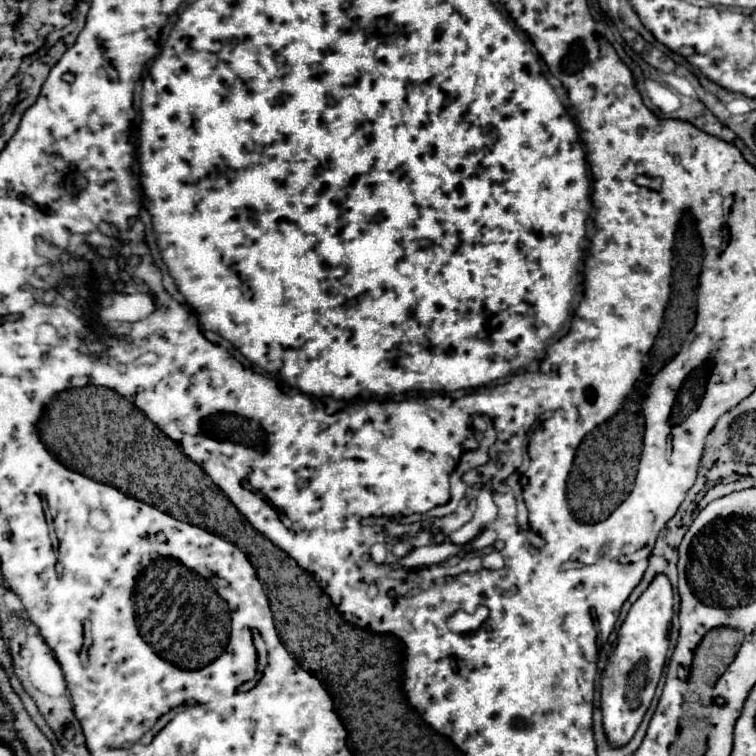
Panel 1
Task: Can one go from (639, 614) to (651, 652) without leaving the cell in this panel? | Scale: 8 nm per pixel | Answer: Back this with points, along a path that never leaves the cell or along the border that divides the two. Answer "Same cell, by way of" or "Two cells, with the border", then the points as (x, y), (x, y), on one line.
Same cell, by way of (639, 633)

